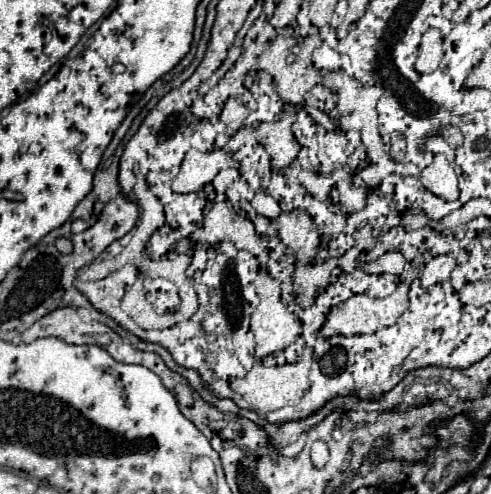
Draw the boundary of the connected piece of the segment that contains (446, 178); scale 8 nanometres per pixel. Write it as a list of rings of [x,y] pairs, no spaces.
[[[437,154],[430,166],[417,170],[414,164],[408,164],[408,170],[415,170],[424,187],[444,200],[456,200],[459,197],[458,177],[444,154]]]

